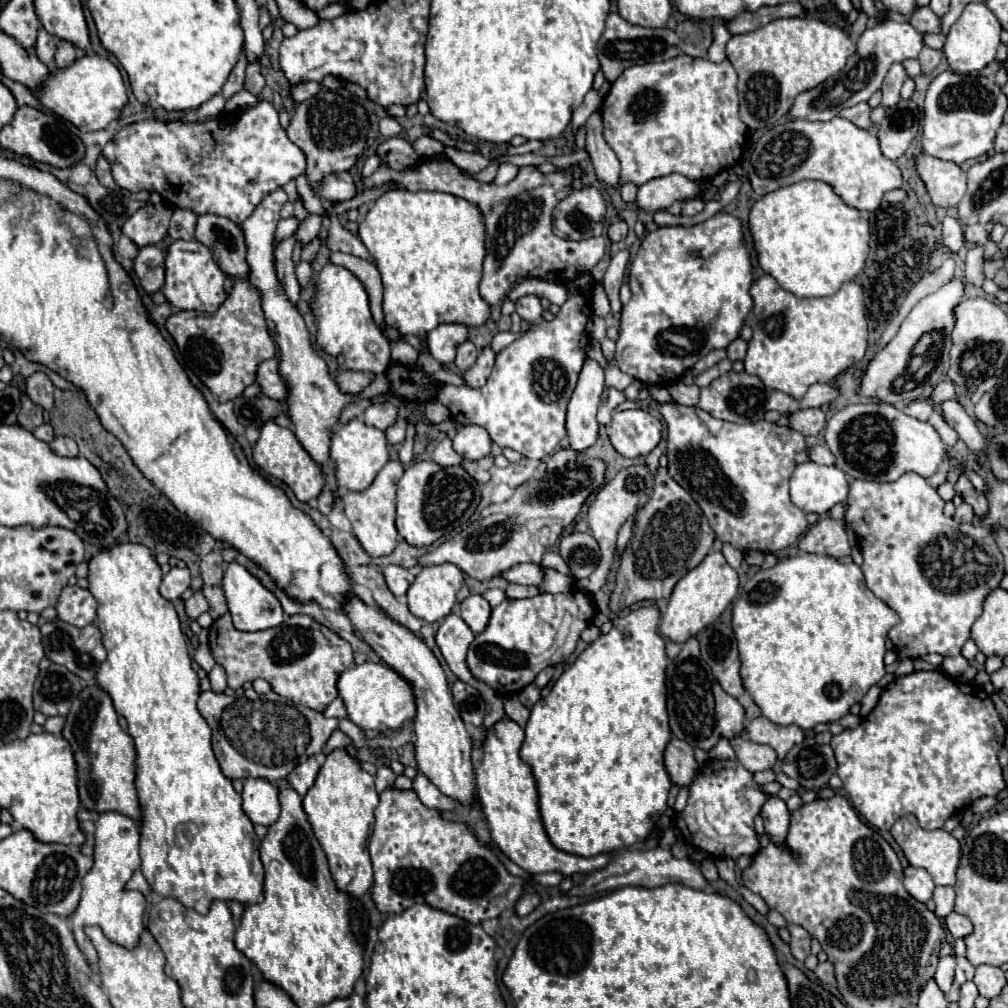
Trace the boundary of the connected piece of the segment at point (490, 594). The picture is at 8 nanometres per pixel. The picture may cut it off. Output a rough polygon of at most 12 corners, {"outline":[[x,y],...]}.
{"outline":[[499,588],[485,590],[481,596],[491,608],[505,600]]}

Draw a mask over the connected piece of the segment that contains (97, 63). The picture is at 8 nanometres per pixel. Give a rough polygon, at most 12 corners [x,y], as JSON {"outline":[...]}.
{"outline":[[85,54],[41,84],[43,106],[81,132],[127,104],[109,58]]}

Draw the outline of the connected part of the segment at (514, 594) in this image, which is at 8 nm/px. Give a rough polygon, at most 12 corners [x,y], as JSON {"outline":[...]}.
{"outline":[[509,584],[507,598],[531,598],[541,594],[537,586]]}

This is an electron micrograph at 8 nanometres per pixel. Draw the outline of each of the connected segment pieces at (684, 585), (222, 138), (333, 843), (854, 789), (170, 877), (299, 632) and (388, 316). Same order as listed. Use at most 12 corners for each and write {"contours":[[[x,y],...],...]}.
{"contours":[[[709,552],[675,584],[659,634],[685,644],[725,612],[737,572]],[[271,102],[145,118],[103,148],[115,182],[241,224],[305,172]],[[327,754],[303,810],[337,888],[373,884],[375,778]],[[939,672],[831,738],[879,830],[1003,788],[991,696]],[[89,560],[129,724],[141,872],[161,898],[263,900],[259,838],[211,750],[161,568]],[[227,612],[209,648],[229,688],[265,678],[323,712],[351,644],[307,614],[241,632]],[[389,190],[359,224],[385,322],[426,346],[487,322],[485,224],[443,192]]]}

